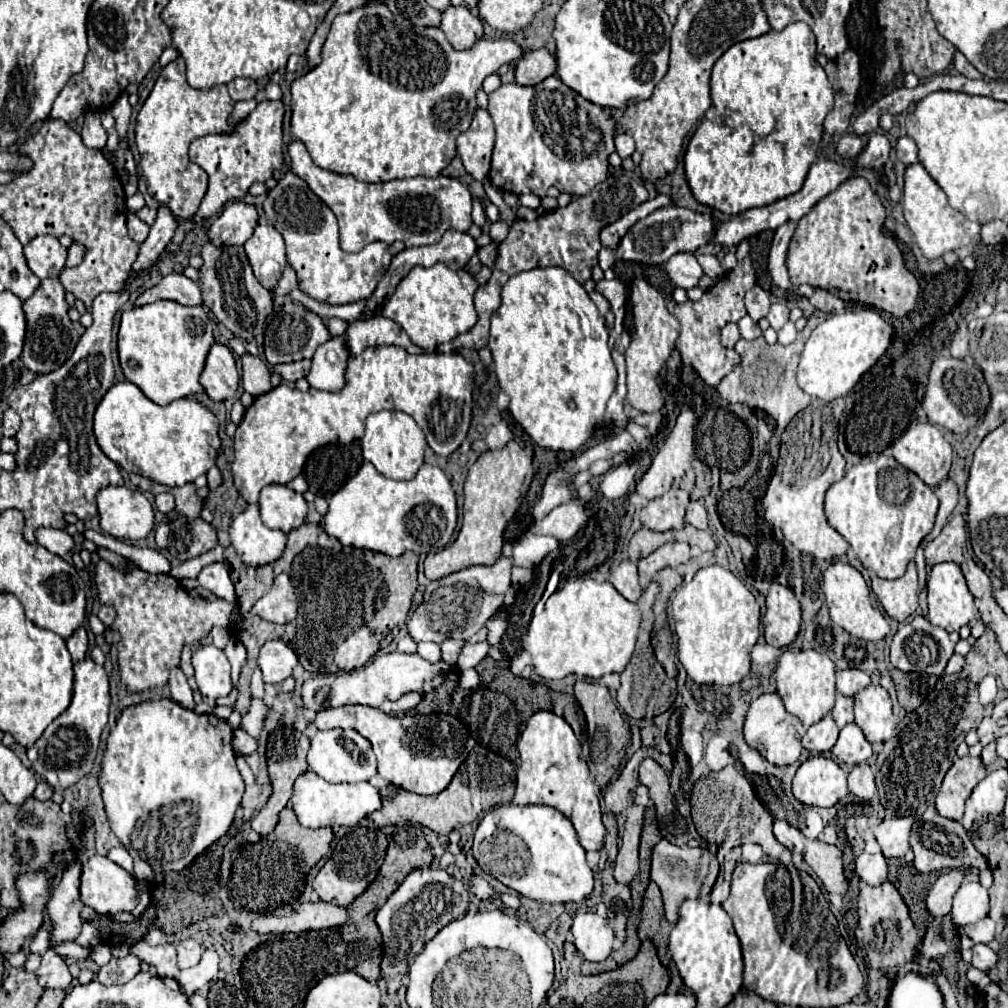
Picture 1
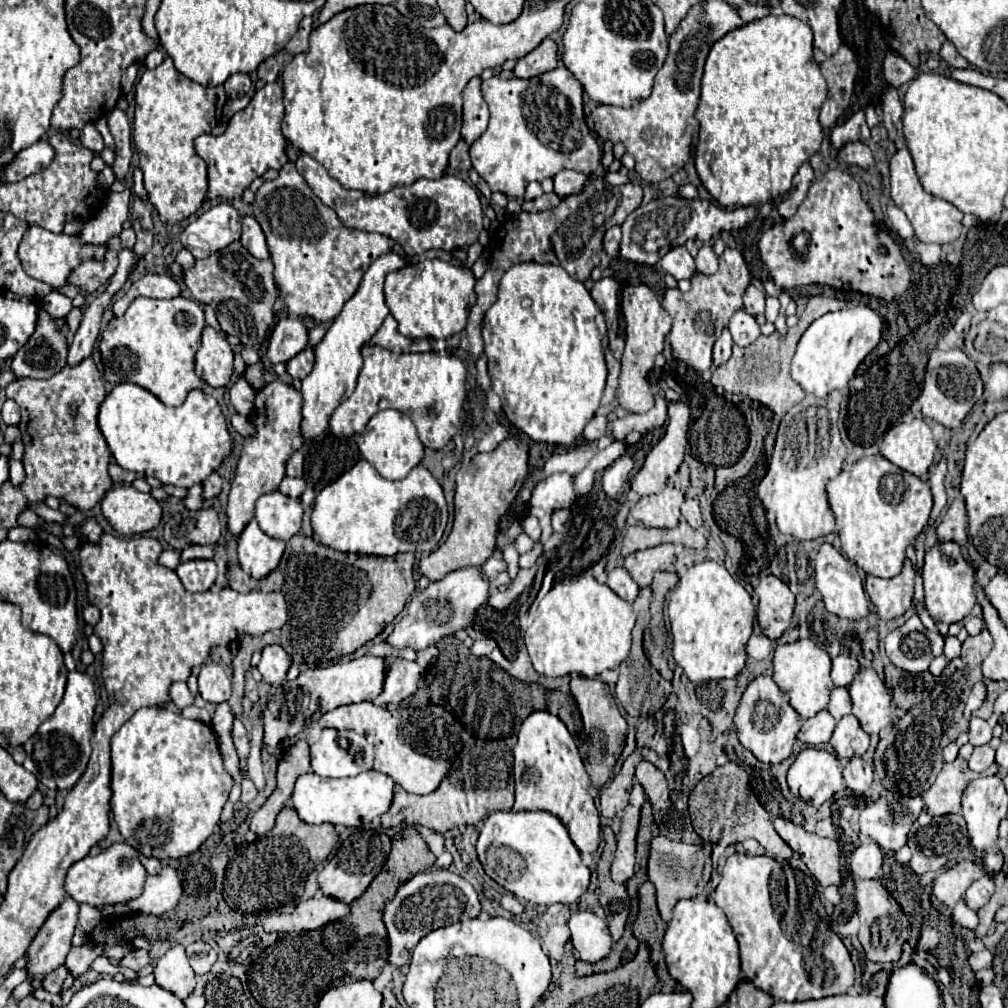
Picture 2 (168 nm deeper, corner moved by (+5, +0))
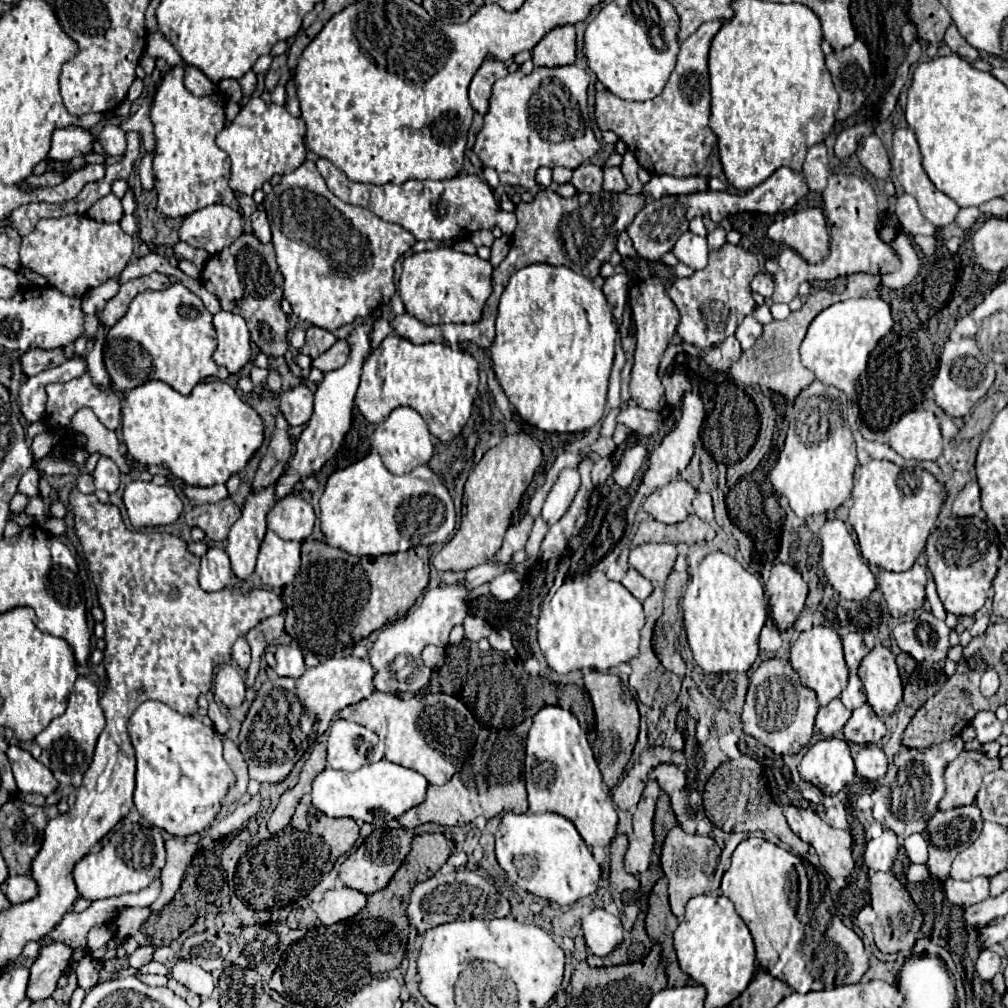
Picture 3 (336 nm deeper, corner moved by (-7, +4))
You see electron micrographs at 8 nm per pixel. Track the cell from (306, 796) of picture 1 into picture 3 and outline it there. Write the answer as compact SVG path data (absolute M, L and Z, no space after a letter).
M379 760L367 764L355 772L343 772L325 768L313 782L313 806L331 818L349 816L359 822L369 822L375 826L387 826L391 820L397 820L407 810L419 806L427 794L427 778L411 768L393 764L389 760Z

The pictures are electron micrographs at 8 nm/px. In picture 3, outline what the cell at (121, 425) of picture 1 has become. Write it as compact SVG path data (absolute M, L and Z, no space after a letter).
M151 380L127 392L123 416L123 442L133 458L141 464L155 464L171 470L187 486L209 488L215 484L225 484L233 474L243 470L251 456L263 444L263 420L261 416L241 400L235 388L221 380L199 382L189 396L175 392L169 384Z

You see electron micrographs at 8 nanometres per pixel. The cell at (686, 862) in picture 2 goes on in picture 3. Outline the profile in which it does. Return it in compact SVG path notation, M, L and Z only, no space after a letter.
M675 826L669 830L665 842L663 842L663 854L661 854L661 866L669 880L669 900L673 914L683 920L685 904L689 898L697 894L705 894L709 890L709 882L715 872L722 849L709 836L697 836L687 834L683 828Z

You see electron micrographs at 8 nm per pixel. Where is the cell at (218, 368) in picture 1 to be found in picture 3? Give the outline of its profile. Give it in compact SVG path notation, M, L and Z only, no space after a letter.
M217 312L213 316L213 326L217 330L217 350L213 360L225 366L231 374L237 374L251 360L251 338L247 322L231 312Z

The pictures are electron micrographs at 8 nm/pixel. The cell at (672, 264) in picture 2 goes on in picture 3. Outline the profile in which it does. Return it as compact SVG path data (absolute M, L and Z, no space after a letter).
M685 232L677 244L673 246L673 254L685 262L689 268L693 270L701 270L707 266L707 254L709 254L709 246L707 246L707 238L705 236L697 236L693 232Z

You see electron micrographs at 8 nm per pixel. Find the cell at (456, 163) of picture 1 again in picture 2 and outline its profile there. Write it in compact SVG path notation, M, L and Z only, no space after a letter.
M459 140L457 146L453 148L451 156L449 156L449 168L459 170L459 172L469 172L471 170L471 158L469 158L469 146Z

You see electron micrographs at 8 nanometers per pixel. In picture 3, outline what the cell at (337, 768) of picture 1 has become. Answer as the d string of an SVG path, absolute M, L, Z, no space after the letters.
M333 720L327 736L327 764L337 770L357 770L365 764L359 754L359 738L365 728L349 720Z

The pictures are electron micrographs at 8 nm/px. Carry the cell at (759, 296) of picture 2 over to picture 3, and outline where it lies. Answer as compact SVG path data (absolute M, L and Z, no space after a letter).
M757 274L751 282L751 288L759 292L761 296L771 296L773 294L773 276L771 274Z

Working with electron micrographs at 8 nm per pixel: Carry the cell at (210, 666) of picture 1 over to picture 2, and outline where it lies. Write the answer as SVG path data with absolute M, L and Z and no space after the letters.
M205 662L199 672L199 694L205 702L221 704L231 696L231 680L223 666L215 662Z

